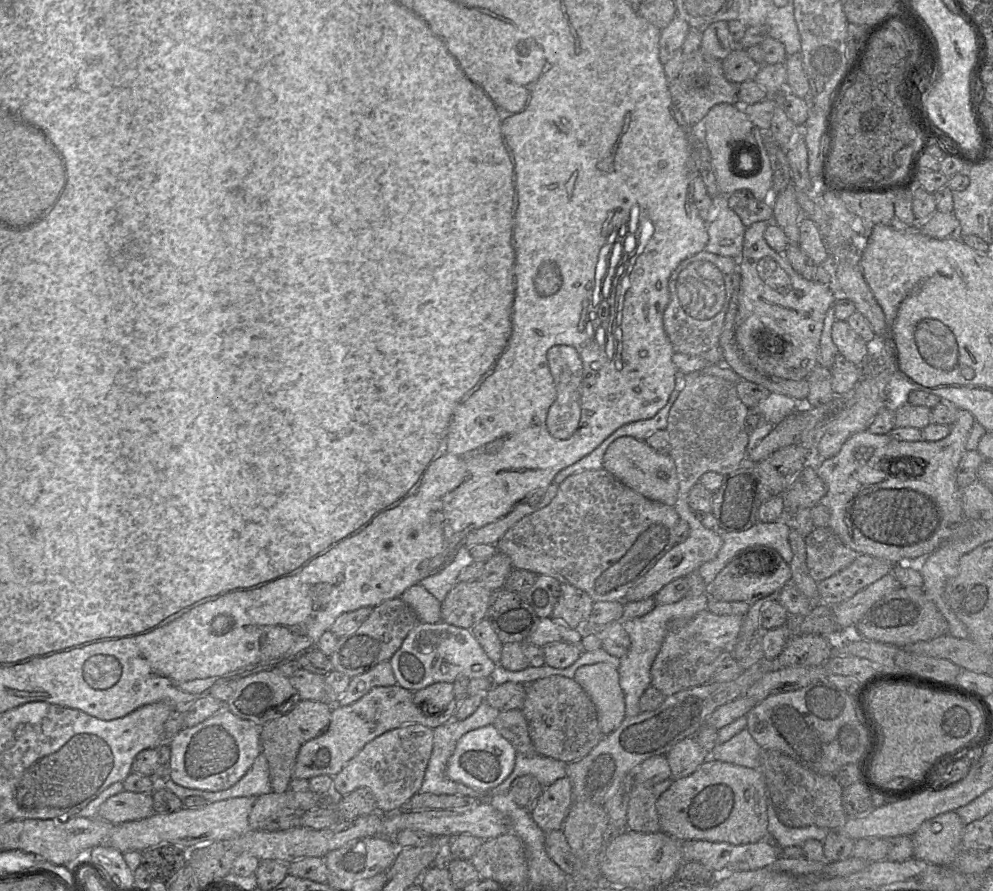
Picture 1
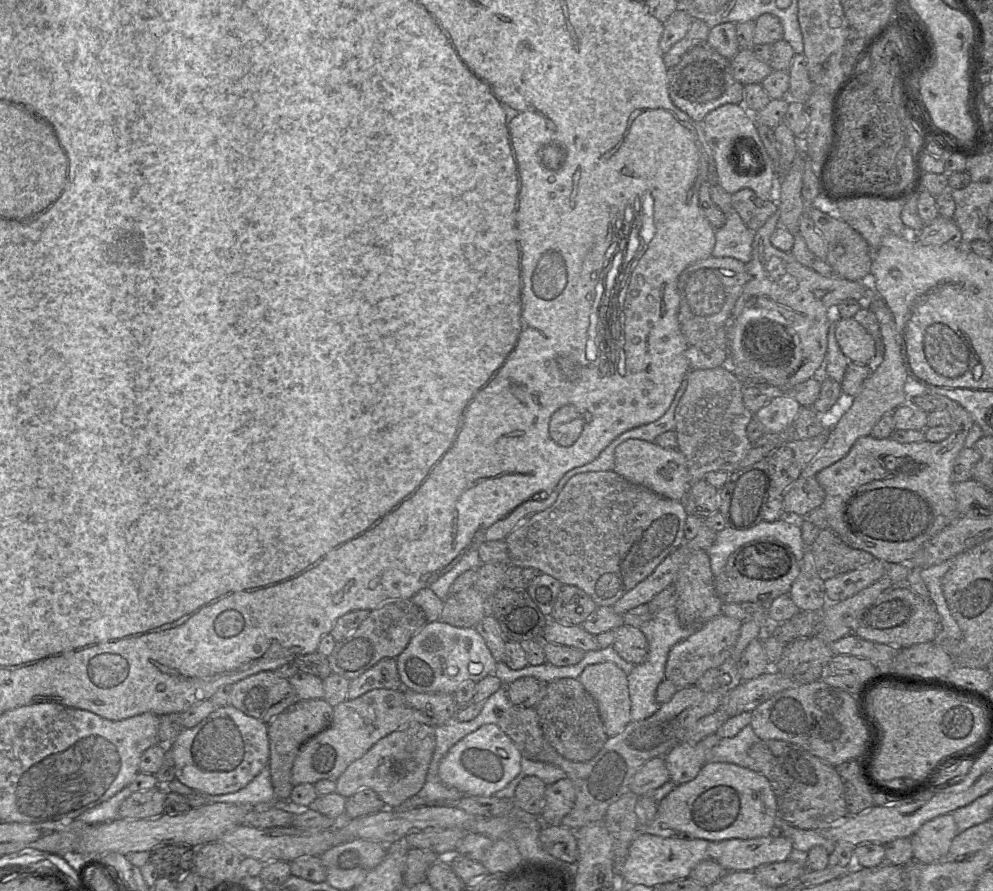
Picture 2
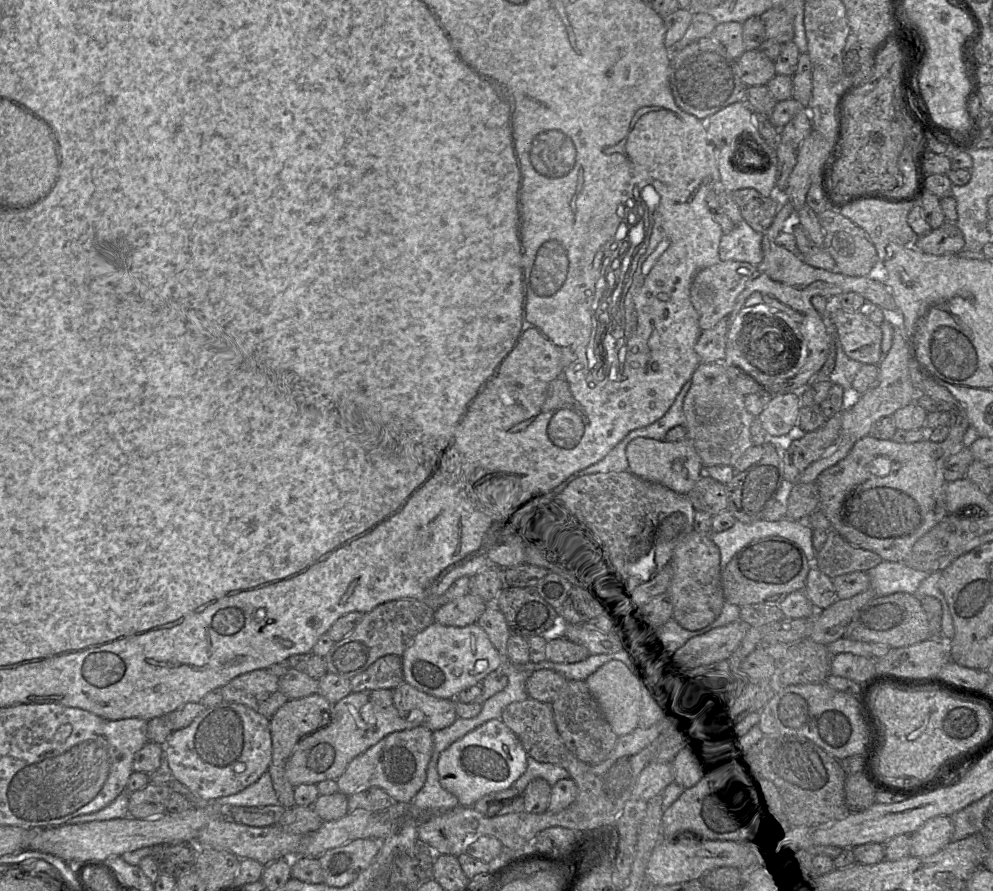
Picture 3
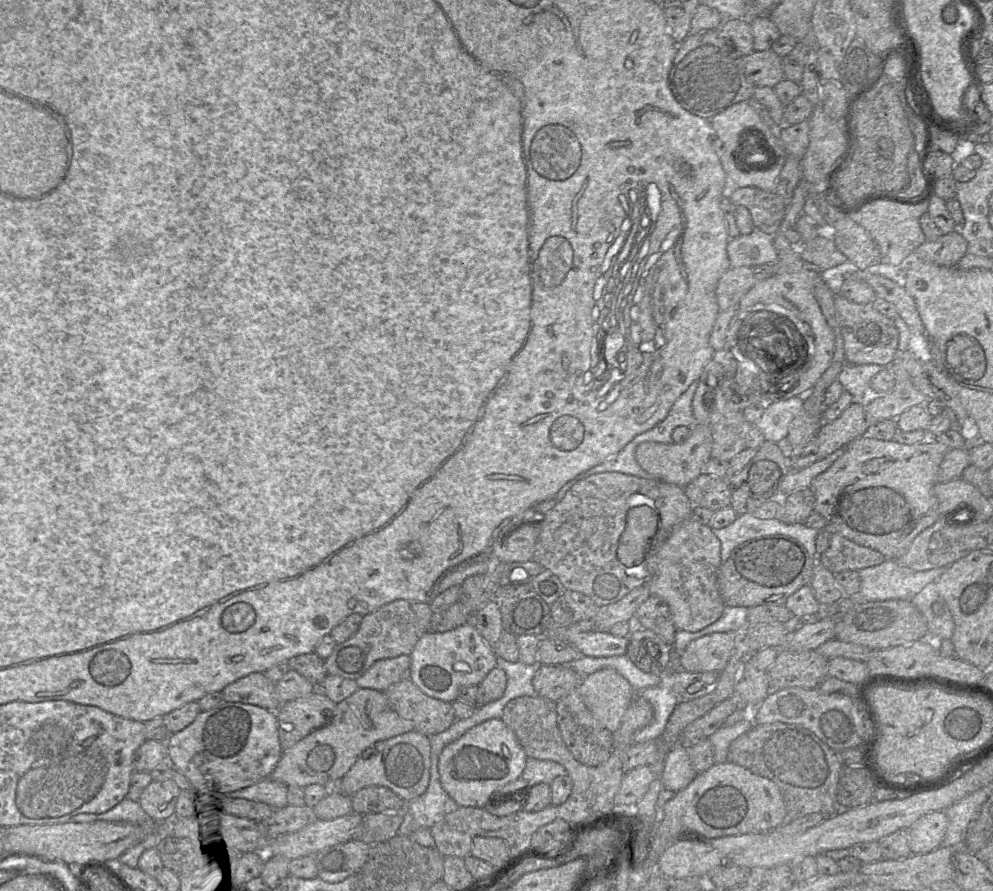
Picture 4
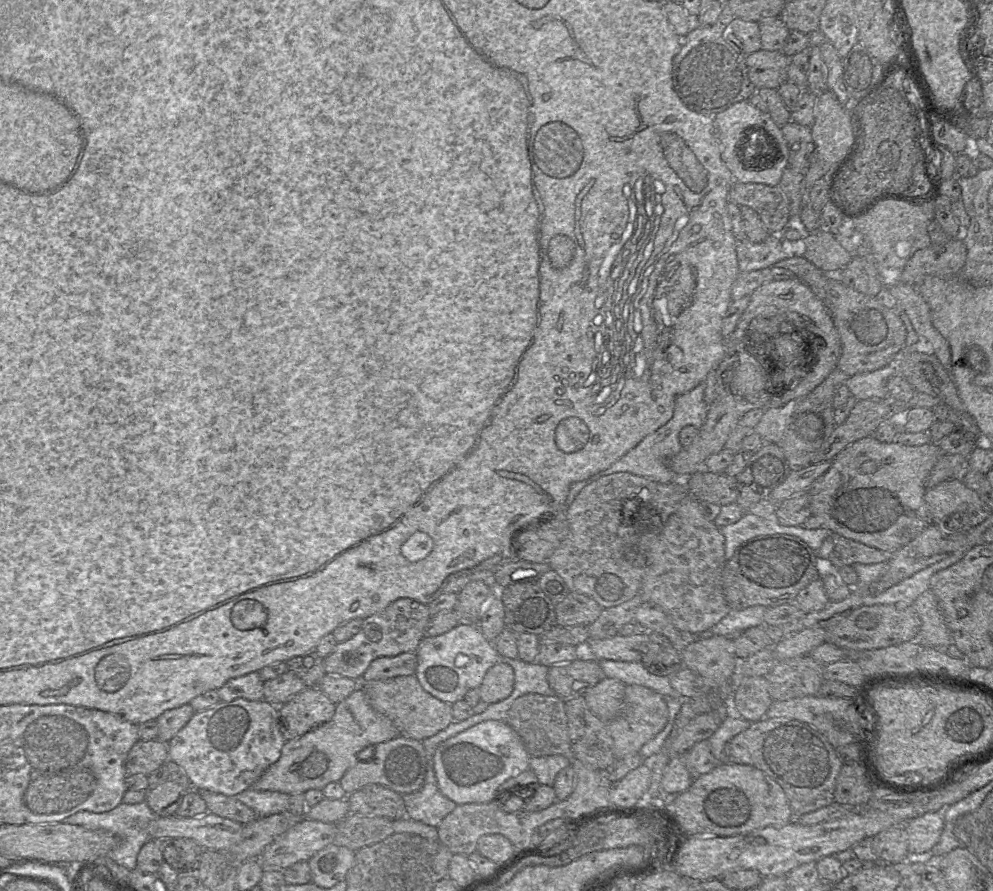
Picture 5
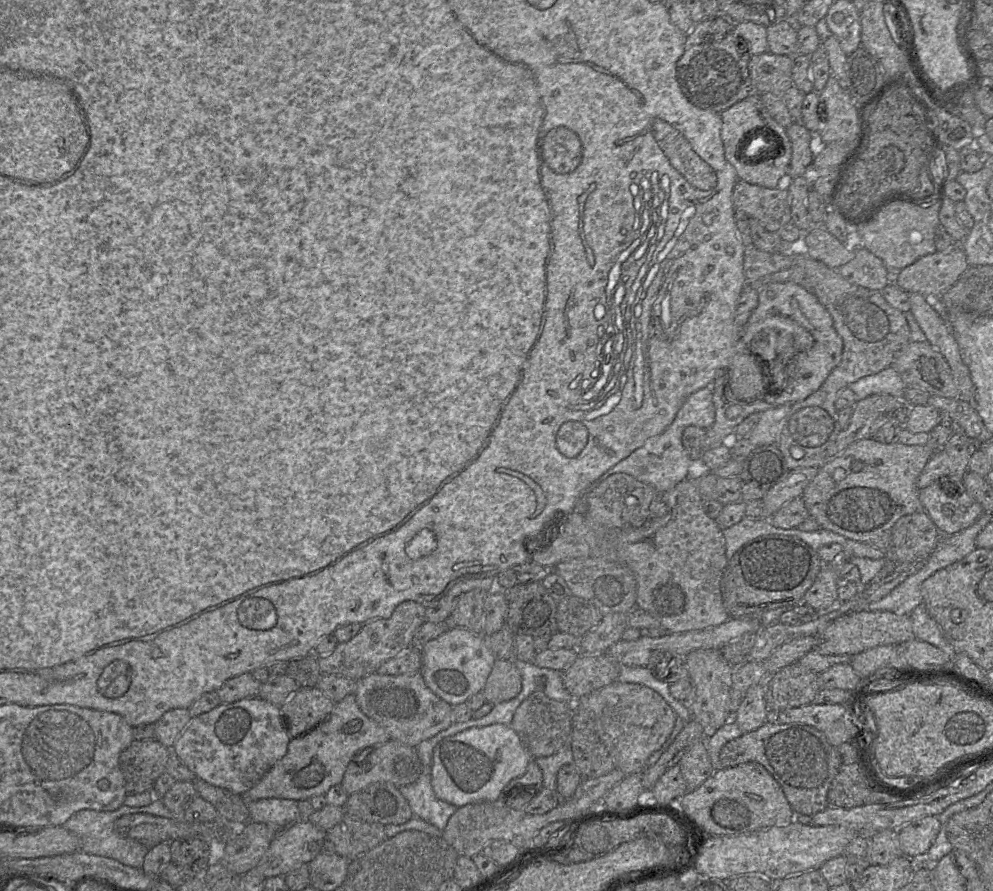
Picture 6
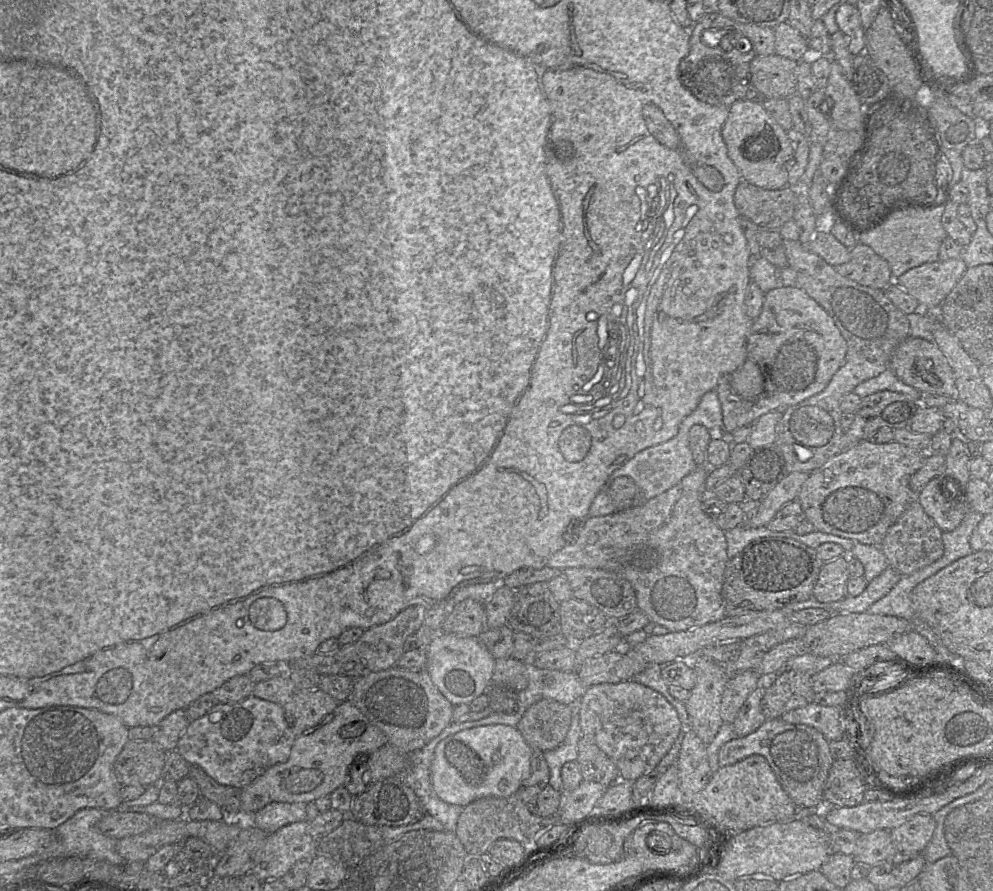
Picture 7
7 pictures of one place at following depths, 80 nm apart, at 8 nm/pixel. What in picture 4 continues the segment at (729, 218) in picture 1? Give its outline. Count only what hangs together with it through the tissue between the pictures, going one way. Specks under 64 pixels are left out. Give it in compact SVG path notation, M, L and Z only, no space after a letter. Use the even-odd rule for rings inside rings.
M758 229L750 234L731 238L727 244L727 255L731 267L775 264L777 260L773 235Z

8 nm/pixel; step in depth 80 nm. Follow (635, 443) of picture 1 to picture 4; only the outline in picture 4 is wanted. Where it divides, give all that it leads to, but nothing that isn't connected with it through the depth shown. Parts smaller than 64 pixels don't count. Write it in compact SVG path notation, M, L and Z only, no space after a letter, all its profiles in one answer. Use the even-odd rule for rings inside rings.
M697 424L688 439L681 444L643 442L635 451L635 459L651 477L684 488L700 474L702 467L711 458L713 436L708 425Z

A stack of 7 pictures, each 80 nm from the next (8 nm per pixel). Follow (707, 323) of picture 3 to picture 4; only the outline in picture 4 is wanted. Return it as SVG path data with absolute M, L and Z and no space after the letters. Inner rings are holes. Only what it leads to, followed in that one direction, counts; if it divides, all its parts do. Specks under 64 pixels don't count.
M777 264L741 266L729 268L719 279L716 298L719 312L737 308L741 298L758 282L766 280L777 272Z

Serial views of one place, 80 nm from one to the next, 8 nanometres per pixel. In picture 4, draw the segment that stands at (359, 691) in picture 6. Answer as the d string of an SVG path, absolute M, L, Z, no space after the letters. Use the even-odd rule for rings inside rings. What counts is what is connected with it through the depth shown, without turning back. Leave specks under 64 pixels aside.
M409 678L392 685L385 694L392 708L413 722L413 731L433 736L448 729L456 720L453 702L428 696Z

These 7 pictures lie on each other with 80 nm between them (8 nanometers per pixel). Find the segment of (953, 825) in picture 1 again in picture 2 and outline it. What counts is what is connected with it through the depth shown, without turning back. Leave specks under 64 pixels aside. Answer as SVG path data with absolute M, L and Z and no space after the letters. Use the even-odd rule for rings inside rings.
M951 813L943 814L925 822L912 836L913 859L930 864L945 856L958 828Z

